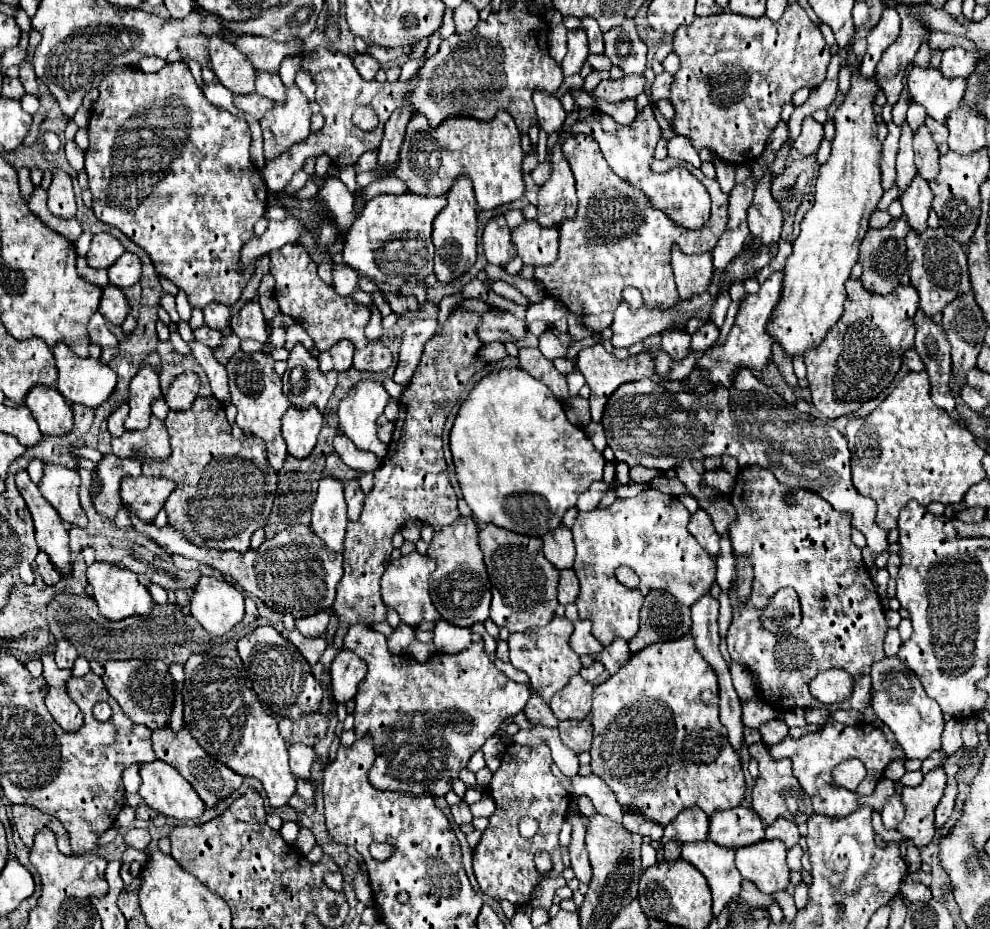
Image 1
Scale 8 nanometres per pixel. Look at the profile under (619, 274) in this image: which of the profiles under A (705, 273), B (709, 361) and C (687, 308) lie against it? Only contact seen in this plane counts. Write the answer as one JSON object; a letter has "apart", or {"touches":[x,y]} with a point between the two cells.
{"A":{"touches":[671,265]},"B":"apart","C":{"touches":[659,305]}}

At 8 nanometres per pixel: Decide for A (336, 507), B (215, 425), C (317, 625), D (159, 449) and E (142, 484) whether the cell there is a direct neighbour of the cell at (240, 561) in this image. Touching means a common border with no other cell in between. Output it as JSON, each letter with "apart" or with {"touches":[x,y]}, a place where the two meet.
{"A":{"touches":[323,541]},"B":{"touches":[205,546]},"C":{"touches":[313,614]},"D":"apart","E":{"touches":[135,512]}}

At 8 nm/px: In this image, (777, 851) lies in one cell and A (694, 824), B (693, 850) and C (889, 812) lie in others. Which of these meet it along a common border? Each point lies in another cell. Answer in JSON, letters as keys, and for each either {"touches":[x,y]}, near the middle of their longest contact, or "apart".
{"A":"apart","B":{"touches":[735,864]},"C":"apart"}

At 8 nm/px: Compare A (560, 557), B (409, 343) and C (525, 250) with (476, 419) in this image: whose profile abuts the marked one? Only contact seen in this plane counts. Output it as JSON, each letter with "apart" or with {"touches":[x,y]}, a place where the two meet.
{"A":{"touches":[551,530]},"B":"apart","C":"apart"}

